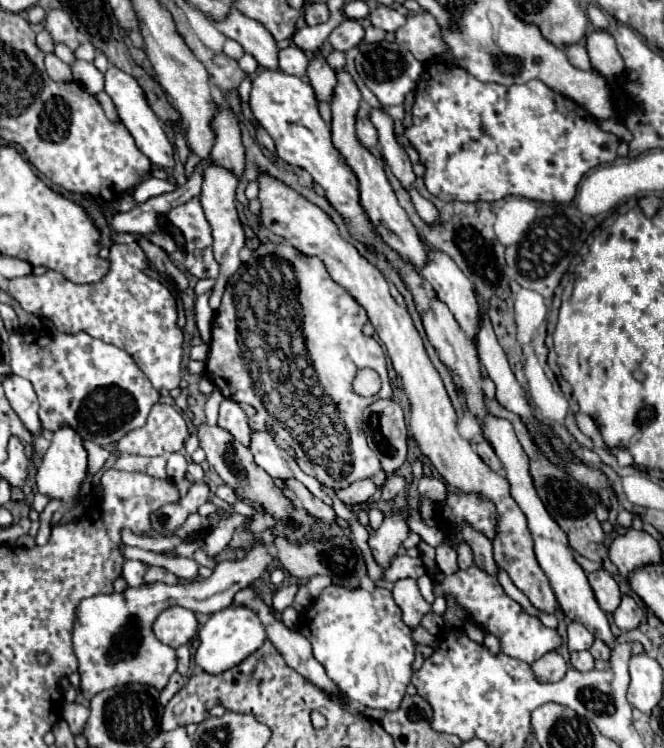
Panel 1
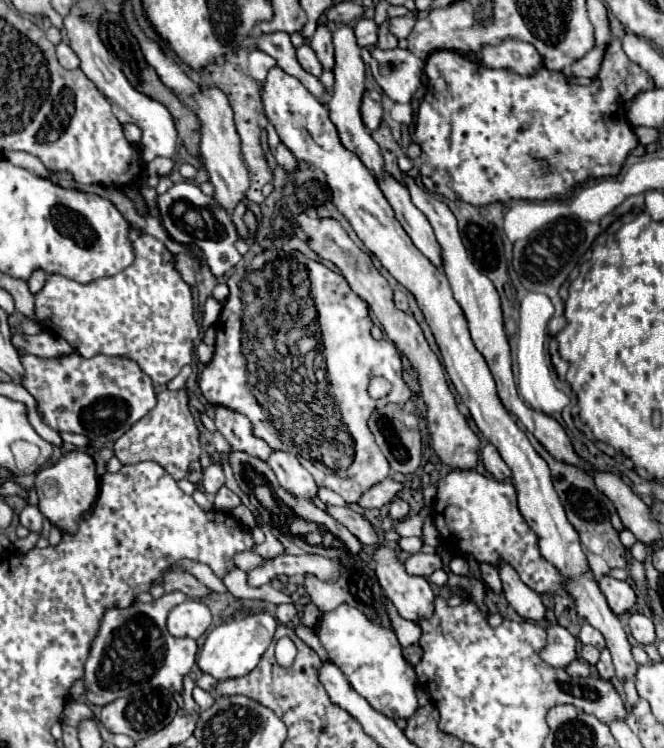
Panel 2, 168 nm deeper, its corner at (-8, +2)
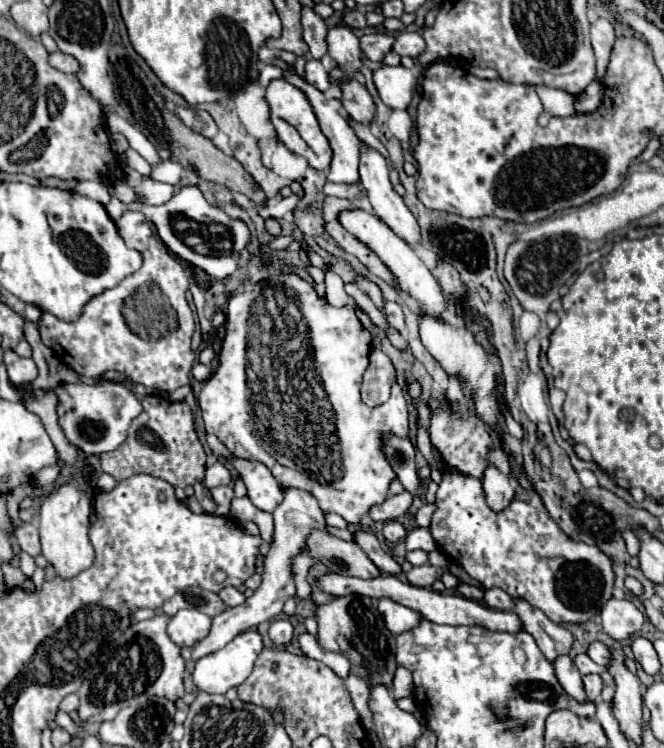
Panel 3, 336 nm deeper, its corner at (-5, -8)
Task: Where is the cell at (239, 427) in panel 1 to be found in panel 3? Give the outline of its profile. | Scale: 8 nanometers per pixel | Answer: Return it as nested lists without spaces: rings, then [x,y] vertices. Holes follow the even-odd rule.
[[[233,457],[231,465],[239,471],[243,483],[247,485],[249,499],[261,511],[273,511],[277,503],[281,503],[281,487],[275,481],[273,473],[259,461],[249,461],[241,457]]]

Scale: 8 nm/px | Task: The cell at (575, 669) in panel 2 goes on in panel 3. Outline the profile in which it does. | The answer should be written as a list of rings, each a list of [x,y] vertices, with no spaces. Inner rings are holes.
[[[585,675],[583,677],[583,687],[585,687],[585,693],[587,693],[587,699],[589,701],[595,701],[599,695],[601,695],[601,677],[599,675]]]

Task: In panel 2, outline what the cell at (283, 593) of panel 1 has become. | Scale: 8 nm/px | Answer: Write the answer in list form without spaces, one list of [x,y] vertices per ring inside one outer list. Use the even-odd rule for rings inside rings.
[[[290,603],[290,605],[278,605],[278,609],[276,609],[276,619],[278,619],[278,623],[282,623],[282,625],[288,625],[288,623],[292,623],[294,619],[296,619],[296,607]]]

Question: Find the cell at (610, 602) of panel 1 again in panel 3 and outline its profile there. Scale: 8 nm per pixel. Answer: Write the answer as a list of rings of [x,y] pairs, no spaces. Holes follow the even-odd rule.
[[[611,597],[601,609],[601,621],[605,633],[617,641],[625,641],[641,629],[643,615],[631,601]]]

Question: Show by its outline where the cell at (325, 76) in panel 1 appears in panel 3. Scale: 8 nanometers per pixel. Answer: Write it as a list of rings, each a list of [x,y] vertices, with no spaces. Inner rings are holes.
[[[303,7],[301,25],[303,25],[303,39],[309,47],[309,55],[313,59],[321,59],[327,53],[327,25],[325,25],[325,21],[319,15],[315,15],[313,9]]]

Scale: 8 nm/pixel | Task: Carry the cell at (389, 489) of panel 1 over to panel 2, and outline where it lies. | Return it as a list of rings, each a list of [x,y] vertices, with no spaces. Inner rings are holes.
[[[396,497],[396,499],[390,503],[390,519],[392,519],[392,521],[402,521],[406,515],[408,515],[408,503],[404,503],[402,499]]]

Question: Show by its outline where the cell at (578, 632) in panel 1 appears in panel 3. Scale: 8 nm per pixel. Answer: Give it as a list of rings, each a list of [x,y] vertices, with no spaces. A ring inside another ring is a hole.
[[[593,641],[593,643],[589,645],[587,655],[589,655],[595,663],[599,663],[599,665],[605,665],[605,667],[607,667],[607,663],[609,663],[609,649],[607,649],[603,643],[599,643],[599,641]]]

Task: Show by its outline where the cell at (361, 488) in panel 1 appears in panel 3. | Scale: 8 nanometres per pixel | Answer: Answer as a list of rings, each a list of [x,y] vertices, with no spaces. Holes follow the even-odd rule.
[[[403,491],[399,495],[389,495],[383,503],[379,505],[373,505],[369,509],[369,517],[373,521],[389,521],[389,519],[397,519],[401,517],[403,513],[409,511],[411,507],[411,501],[413,501],[413,495],[409,491]]]

